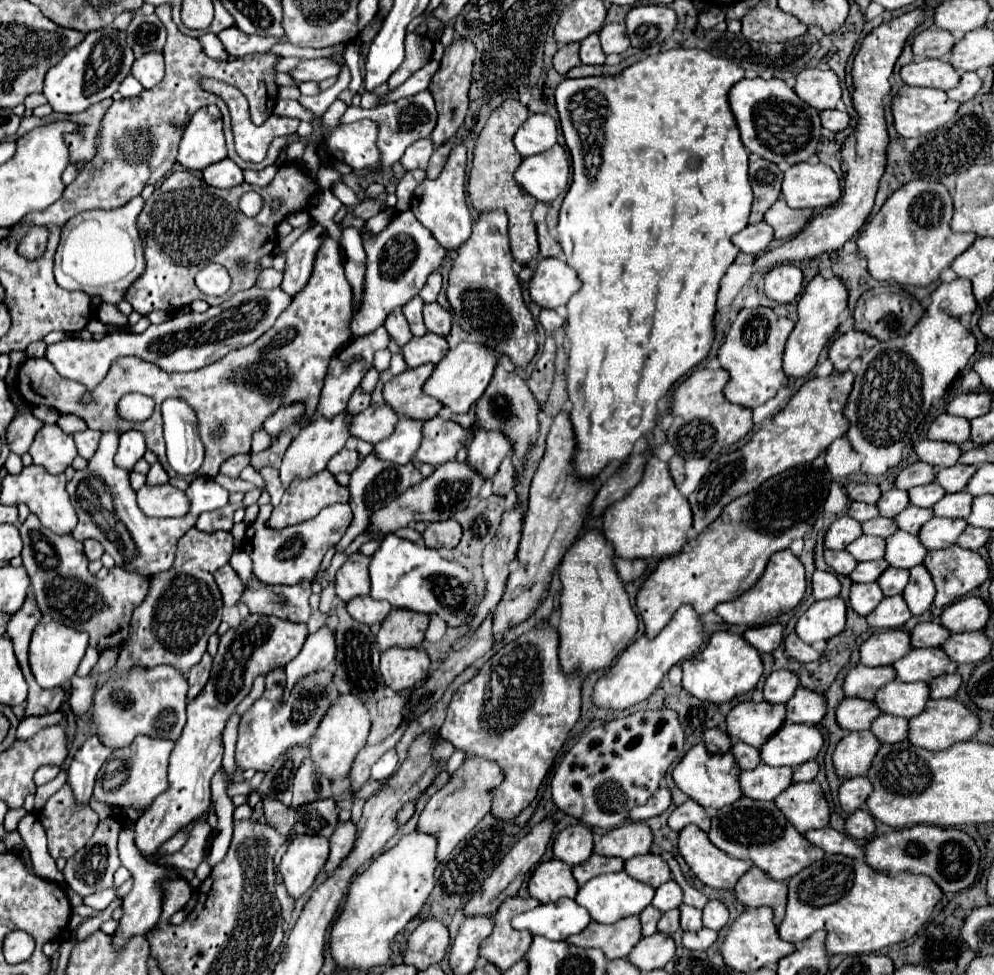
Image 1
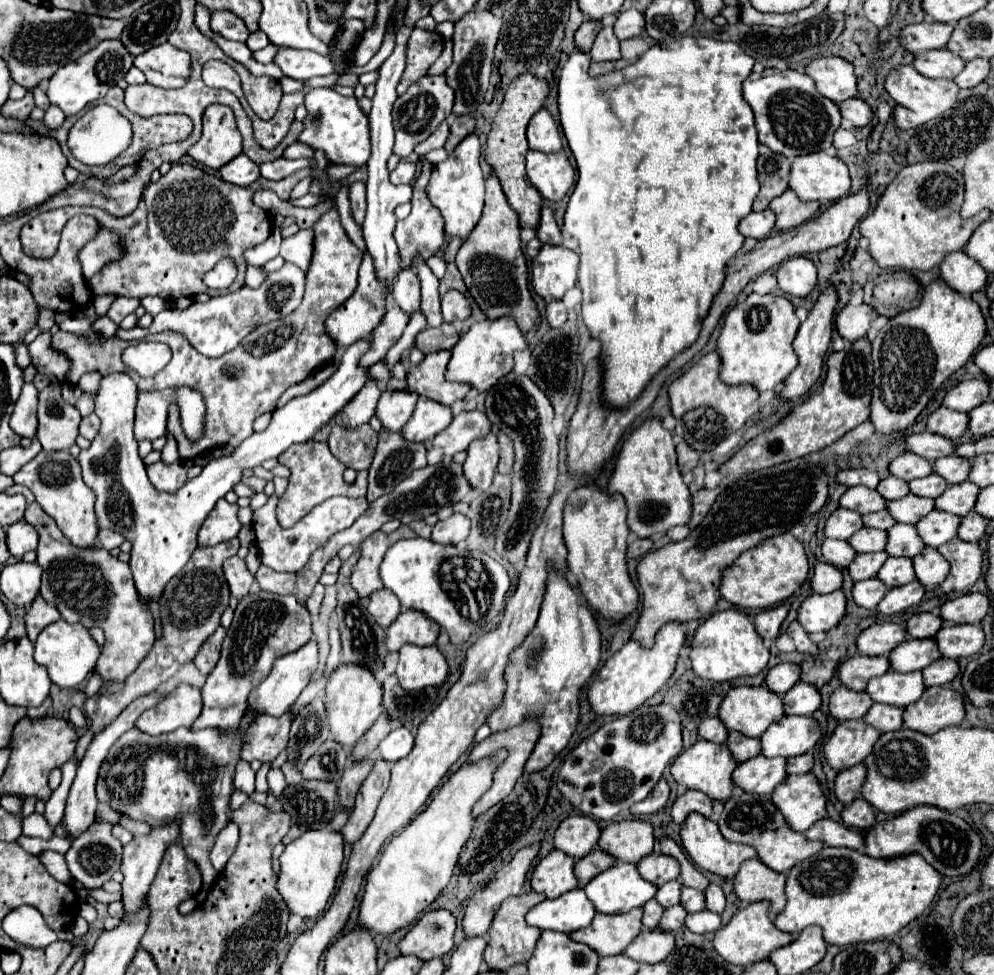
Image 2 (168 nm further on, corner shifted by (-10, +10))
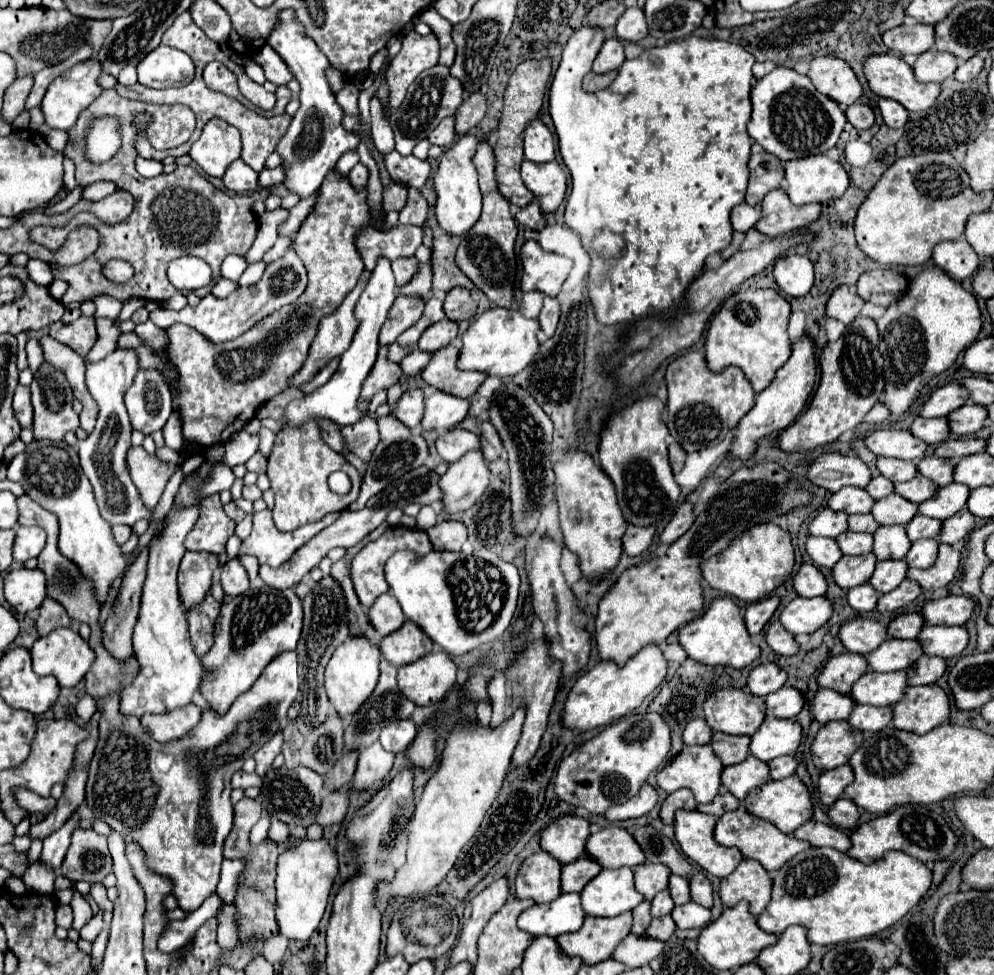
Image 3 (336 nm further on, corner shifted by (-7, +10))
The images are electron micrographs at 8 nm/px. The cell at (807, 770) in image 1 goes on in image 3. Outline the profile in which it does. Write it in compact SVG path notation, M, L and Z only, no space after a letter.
M780 756L780 758L774 758L770 762L770 778L772 780L782 780L782 778L788 778L796 772L798 768L798 760L794 756Z

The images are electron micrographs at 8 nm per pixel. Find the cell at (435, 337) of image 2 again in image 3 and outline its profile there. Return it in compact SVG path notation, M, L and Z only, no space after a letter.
M444 318L442 322L432 324L432 326L420 336L418 348L432 354L432 352L440 350L442 346L450 344L452 340L456 340L456 336L458 336L458 324L452 322L452 320L448 320L448 318Z

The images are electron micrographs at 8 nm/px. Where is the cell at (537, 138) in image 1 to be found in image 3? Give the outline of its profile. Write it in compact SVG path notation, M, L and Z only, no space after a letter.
M534 118L524 130L524 156L532 162L550 162L556 158L554 136L540 118Z

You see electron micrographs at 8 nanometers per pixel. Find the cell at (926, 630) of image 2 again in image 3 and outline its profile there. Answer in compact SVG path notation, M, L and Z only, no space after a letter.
M902 614L894 618L888 626L888 634L892 638L908 638L914 640L920 634L920 628L924 626L922 614Z

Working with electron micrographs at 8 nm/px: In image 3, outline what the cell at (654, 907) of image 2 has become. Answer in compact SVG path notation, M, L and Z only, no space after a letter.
M644 900L642 904L638 904L638 906L632 910L632 914L634 914L632 934L642 936L642 934L646 932L646 928L648 928L650 920L652 920L652 914L650 914L650 902L648 902L648 900Z

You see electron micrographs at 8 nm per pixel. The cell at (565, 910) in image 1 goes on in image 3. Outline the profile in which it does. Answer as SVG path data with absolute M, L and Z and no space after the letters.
M560 894L554 902L534 904L518 918L518 928L532 936L560 936L576 932L584 922L580 894Z

